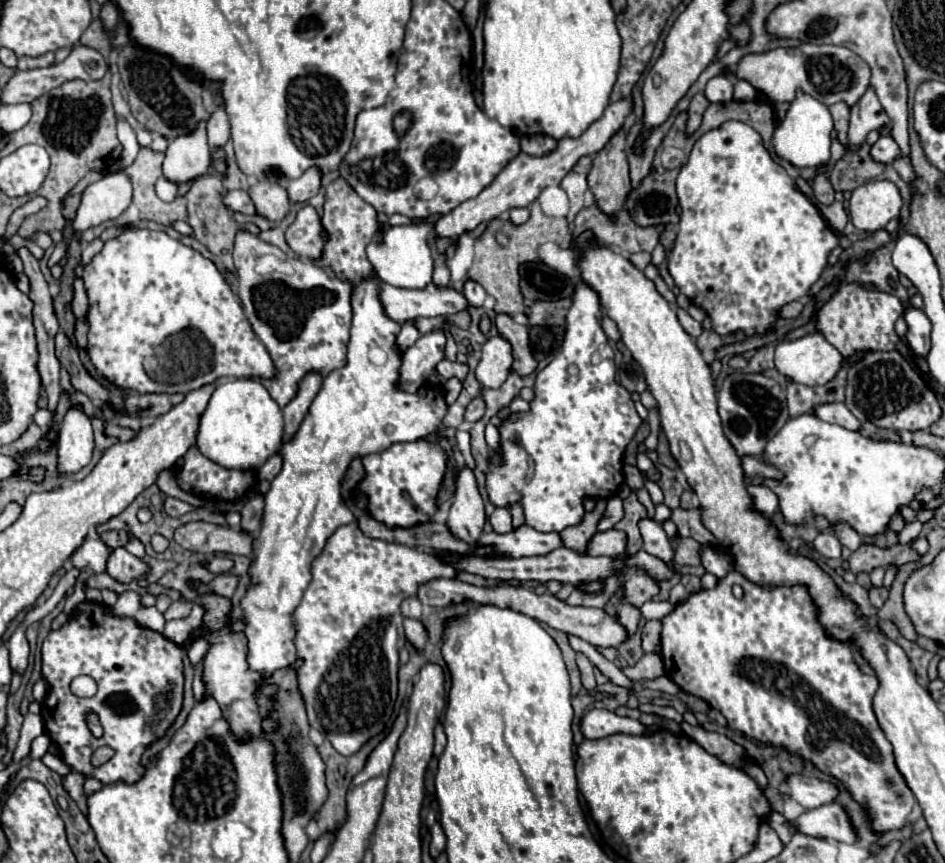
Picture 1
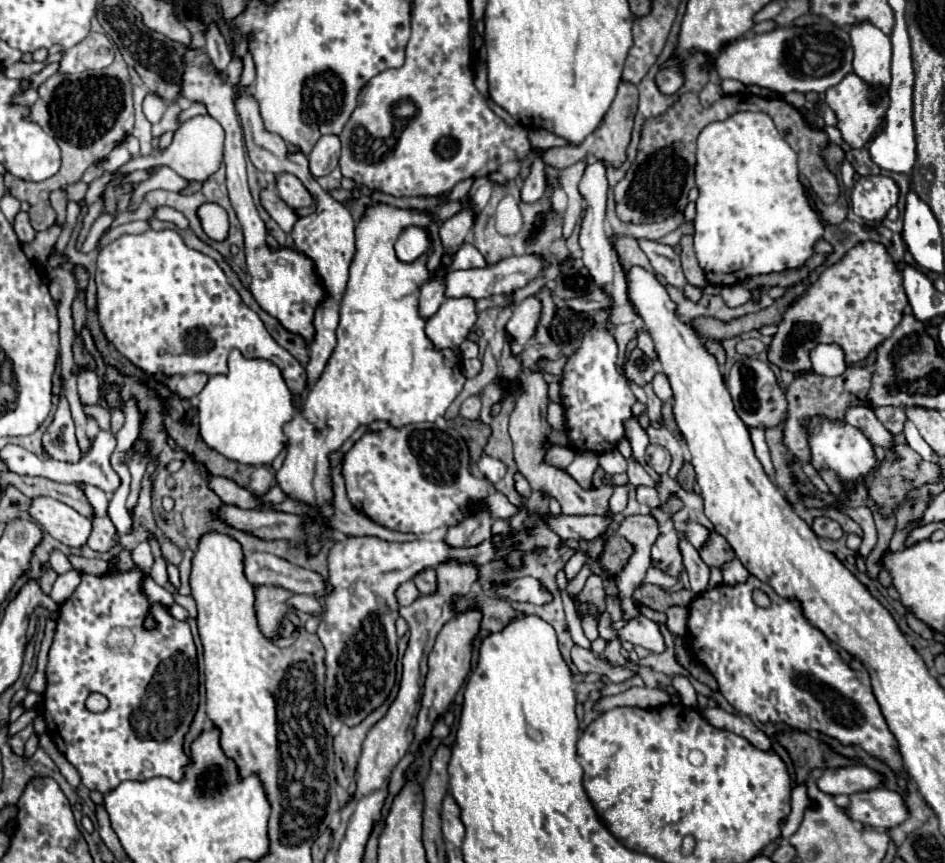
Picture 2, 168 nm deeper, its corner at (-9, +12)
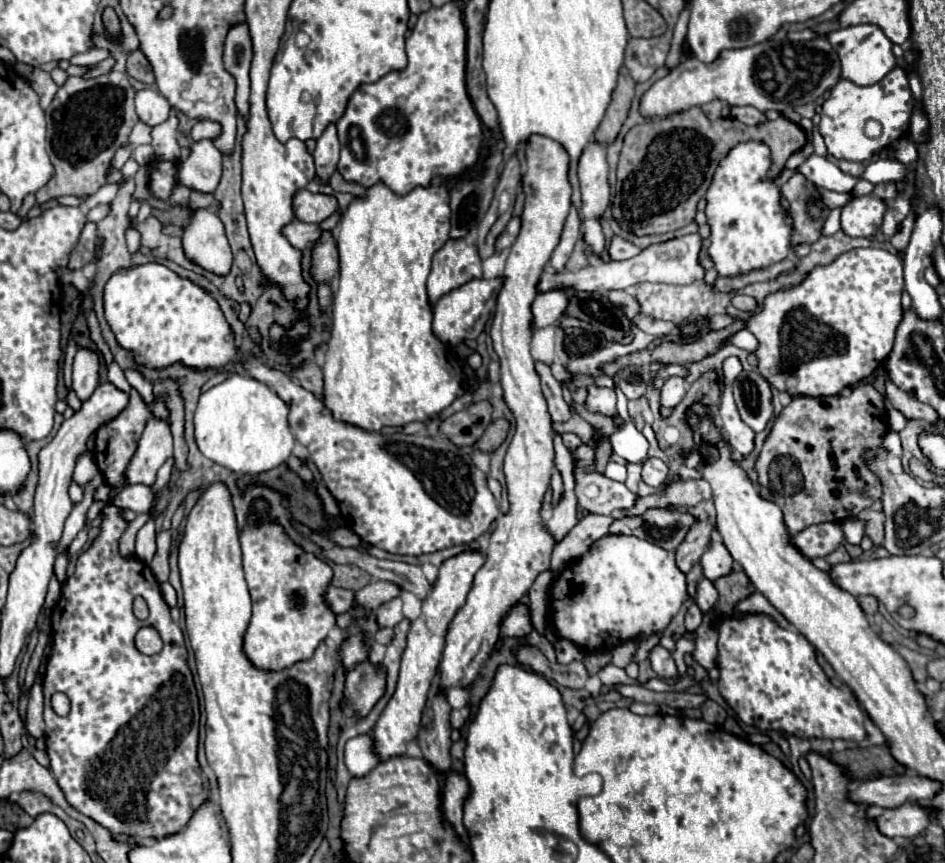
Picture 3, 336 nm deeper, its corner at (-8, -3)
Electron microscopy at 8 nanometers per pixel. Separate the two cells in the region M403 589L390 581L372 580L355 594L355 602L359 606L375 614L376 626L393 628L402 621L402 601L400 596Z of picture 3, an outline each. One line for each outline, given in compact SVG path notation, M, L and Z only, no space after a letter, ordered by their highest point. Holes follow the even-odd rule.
M372 580L355 594L355 602L359 603L360 607L369 610L370 613L374 613L382 603L400 597L402 591L403 589L396 583Z
M400 597L392 599L386 603L382 603L377 610L375 610L376 626L379 628L393 628L402 621L404 615L402 614L403 603Z

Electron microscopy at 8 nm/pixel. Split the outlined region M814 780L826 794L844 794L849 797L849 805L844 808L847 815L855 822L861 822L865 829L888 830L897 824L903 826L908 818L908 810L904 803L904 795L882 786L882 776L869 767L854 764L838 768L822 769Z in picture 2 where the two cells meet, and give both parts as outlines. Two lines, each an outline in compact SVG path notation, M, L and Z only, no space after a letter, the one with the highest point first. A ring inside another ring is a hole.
M854 764L838 768L822 769L814 780L826 794L844 794L849 796L854 792L864 792L882 786L882 776L869 767Z
M883 786L849 796L849 805L844 808L855 822L861 822L865 829L888 830L897 824L903 826L908 818L904 795Z

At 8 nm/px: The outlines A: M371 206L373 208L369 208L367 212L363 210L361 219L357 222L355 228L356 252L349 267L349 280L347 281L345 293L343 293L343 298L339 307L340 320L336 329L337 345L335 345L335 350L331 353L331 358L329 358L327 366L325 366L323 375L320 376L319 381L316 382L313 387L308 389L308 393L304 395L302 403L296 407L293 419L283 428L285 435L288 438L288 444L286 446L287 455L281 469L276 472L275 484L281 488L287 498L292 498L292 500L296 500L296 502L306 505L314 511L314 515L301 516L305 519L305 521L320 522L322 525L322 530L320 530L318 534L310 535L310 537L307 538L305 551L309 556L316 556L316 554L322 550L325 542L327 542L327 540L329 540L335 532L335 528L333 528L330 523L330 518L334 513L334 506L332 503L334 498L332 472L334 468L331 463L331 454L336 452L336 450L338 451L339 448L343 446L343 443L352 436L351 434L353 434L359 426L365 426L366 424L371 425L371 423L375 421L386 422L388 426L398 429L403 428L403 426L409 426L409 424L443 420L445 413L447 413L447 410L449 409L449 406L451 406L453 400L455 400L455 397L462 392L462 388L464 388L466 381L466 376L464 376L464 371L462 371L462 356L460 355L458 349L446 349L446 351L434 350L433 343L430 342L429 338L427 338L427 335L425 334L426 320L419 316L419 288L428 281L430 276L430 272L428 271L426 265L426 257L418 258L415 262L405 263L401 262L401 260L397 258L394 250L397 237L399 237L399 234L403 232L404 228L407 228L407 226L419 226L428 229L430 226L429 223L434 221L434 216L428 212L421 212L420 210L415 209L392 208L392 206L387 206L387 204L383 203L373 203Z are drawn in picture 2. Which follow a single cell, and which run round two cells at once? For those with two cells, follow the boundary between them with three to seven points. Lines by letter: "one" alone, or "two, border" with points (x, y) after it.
A: one

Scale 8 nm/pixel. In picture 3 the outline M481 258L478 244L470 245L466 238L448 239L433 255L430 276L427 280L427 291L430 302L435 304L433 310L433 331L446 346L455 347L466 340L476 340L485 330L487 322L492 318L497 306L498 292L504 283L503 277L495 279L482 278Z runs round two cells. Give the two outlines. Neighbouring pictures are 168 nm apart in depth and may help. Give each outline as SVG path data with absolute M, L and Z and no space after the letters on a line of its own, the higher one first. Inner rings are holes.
M466 238L448 239L433 255L427 280L430 302L436 304L456 287L482 277L478 244L470 245Z
M503 277L495 279L472 279L461 287L446 293L436 302L433 310L433 331L446 346L455 347L466 340L476 340L485 330L497 306L498 292L502 289Z

